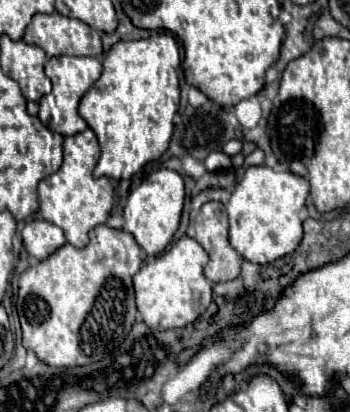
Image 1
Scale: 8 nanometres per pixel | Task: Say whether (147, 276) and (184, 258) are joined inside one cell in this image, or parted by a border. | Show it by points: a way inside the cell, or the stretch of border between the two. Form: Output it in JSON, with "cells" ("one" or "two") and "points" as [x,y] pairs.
{"cells":"one","points":[[146,274]]}

